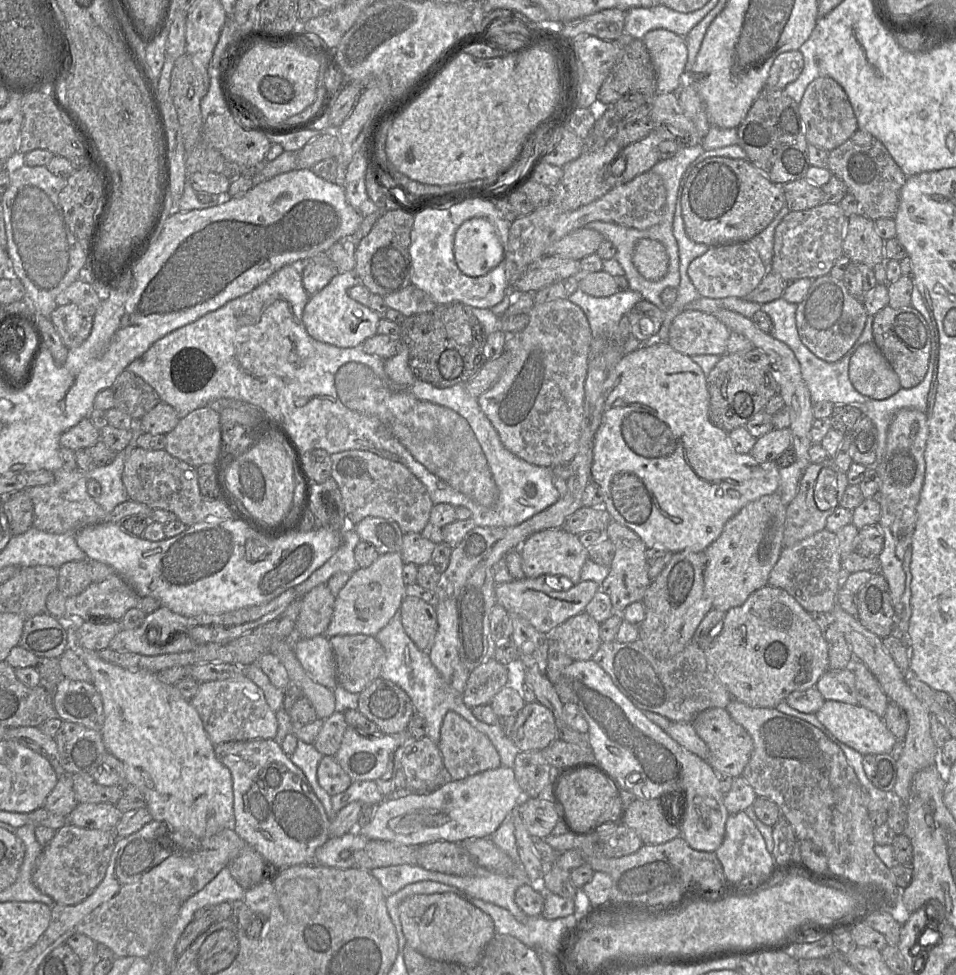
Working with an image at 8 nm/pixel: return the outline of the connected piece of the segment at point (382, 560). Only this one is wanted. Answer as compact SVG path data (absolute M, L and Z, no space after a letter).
M388 552L379 555L369 567L359 567L353 572L335 597L333 615L324 635L328 638L336 635L376 635L389 623L406 597L403 566L401 552Z

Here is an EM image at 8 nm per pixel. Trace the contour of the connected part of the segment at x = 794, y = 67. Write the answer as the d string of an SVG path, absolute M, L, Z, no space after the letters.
M791 50L779 54L769 71L766 88L784 89L798 78L804 67L803 55L799 50Z

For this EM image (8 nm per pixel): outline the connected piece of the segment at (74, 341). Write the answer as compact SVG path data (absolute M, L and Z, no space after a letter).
M75 304L58 306L49 320L68 349L79 347L90 335L93 317L84 315Z

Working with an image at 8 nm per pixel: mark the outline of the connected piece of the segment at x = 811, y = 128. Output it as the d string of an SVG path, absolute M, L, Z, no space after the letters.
M818 77L807 86L799 103L799 112L808 144L826 151L839 147L858 130L857 119L846 92L830 77Z

